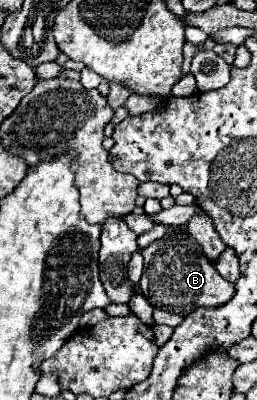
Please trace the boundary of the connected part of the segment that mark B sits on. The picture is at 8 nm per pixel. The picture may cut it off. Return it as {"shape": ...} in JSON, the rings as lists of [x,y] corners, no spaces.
{"shape":[[[170,231],[162,239],[150,243],[140,251],[144,257],[144,273],[140,279],[140,293],[158,309],[188,315],[196,307],[220,307],[234,295],[234,285],[228,283],[202,253],[202,247],[188,235],[188,231]]]}

